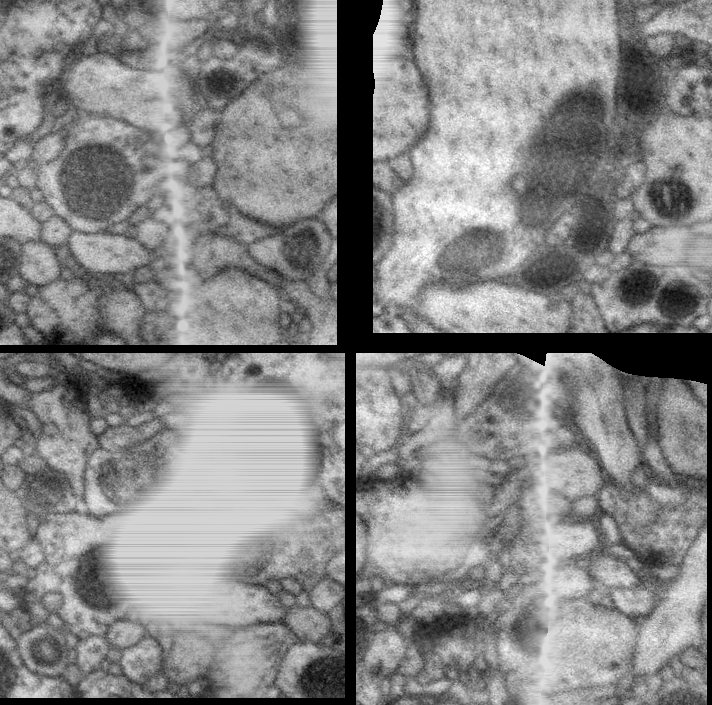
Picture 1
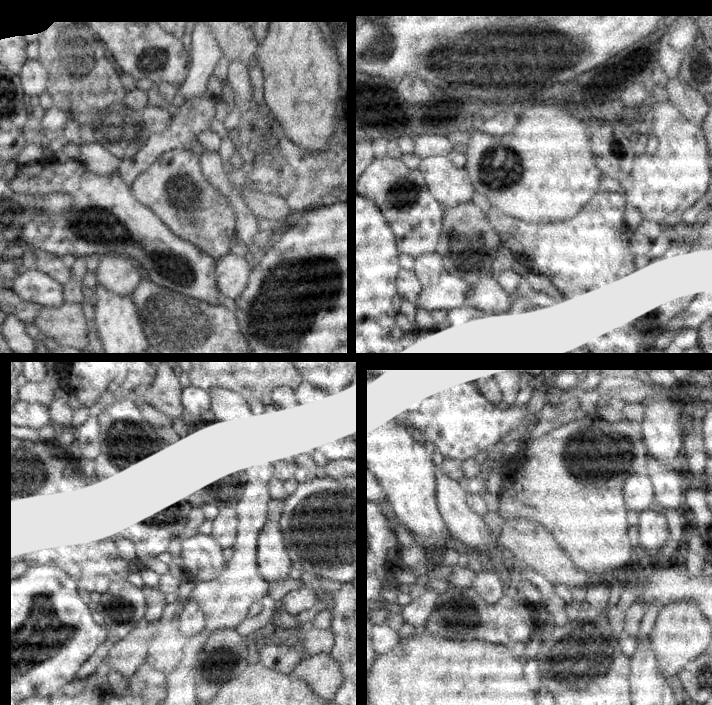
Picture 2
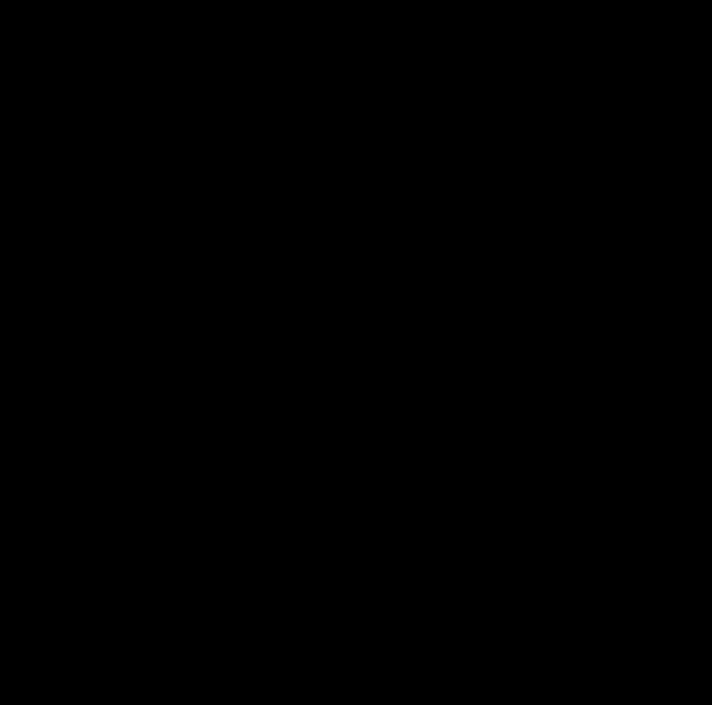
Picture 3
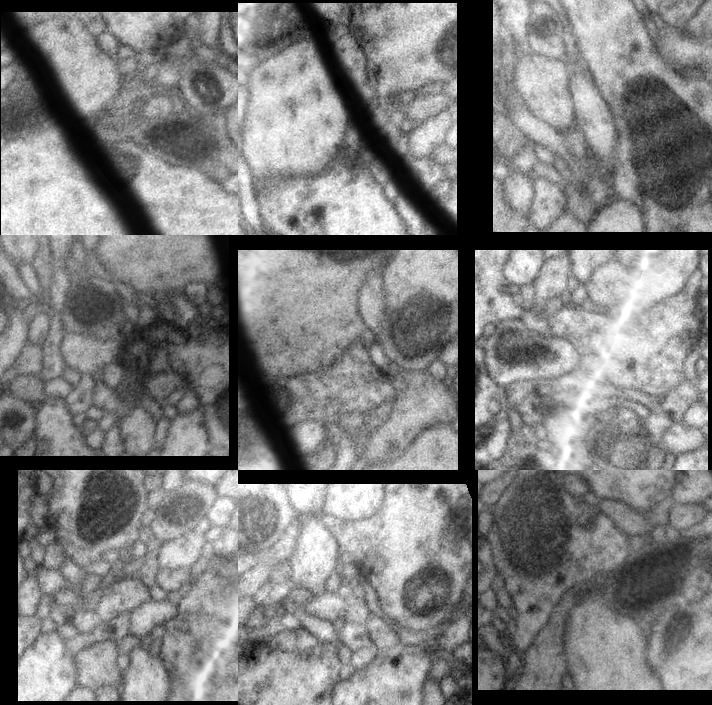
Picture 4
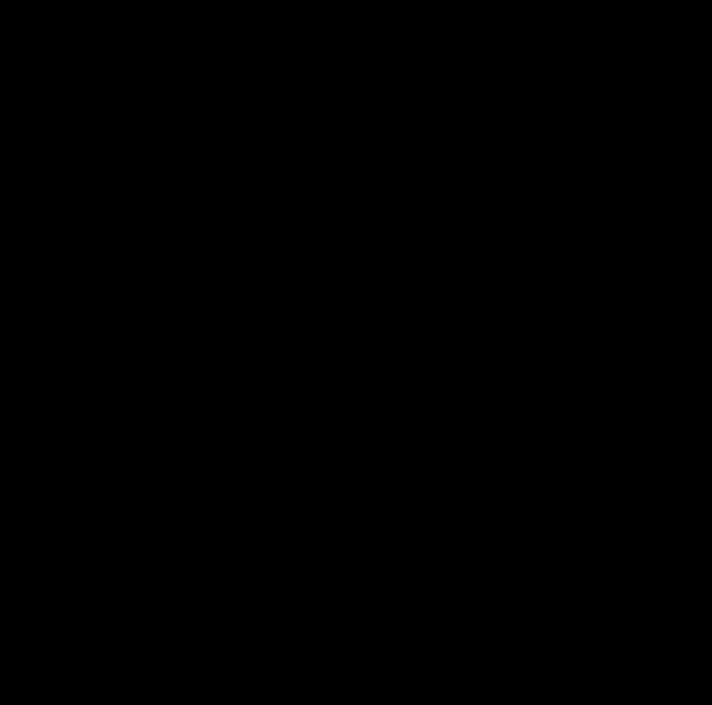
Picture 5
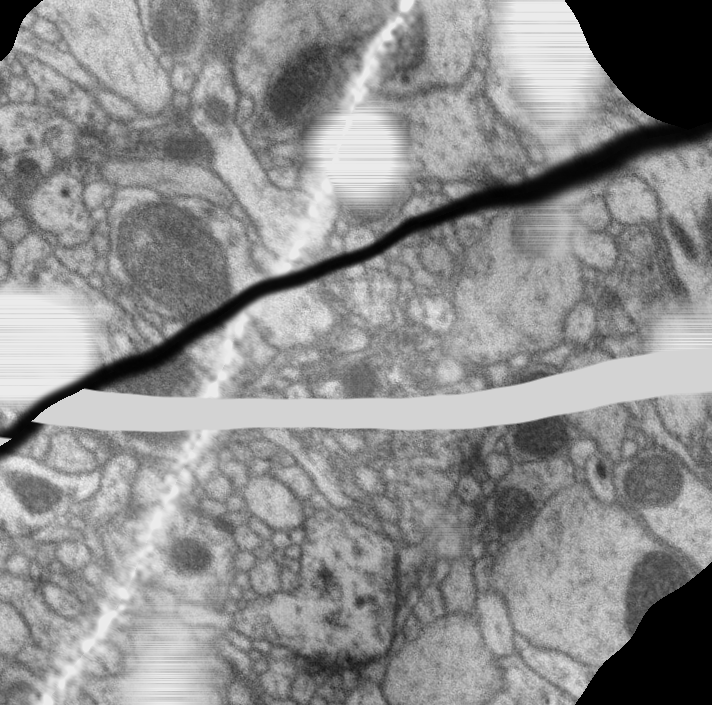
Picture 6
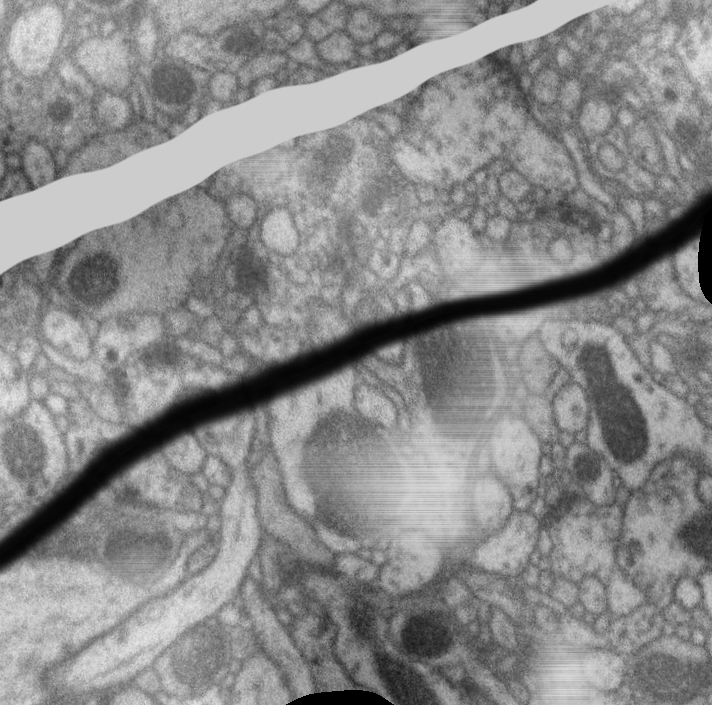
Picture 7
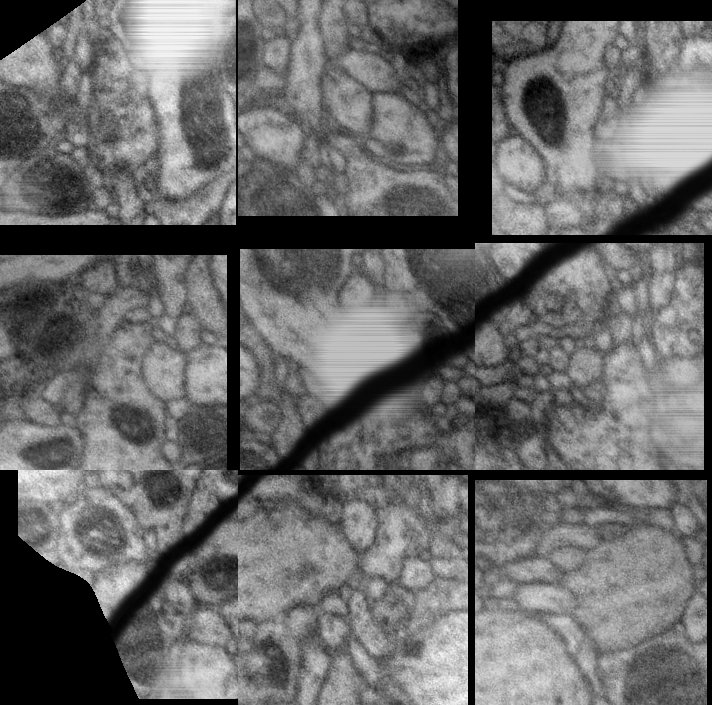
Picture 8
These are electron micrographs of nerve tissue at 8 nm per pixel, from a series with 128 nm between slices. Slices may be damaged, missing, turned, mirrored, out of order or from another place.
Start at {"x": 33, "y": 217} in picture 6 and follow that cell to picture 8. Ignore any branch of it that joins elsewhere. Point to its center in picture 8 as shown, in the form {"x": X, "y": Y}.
{"x": 278, "y": 137}

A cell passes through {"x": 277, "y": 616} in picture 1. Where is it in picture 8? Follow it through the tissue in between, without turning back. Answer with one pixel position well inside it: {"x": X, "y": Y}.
{"x": 400, "y": 127}

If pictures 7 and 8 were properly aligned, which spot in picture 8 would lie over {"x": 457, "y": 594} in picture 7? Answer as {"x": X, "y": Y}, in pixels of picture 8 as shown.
{"x": 276, "y": 66}

